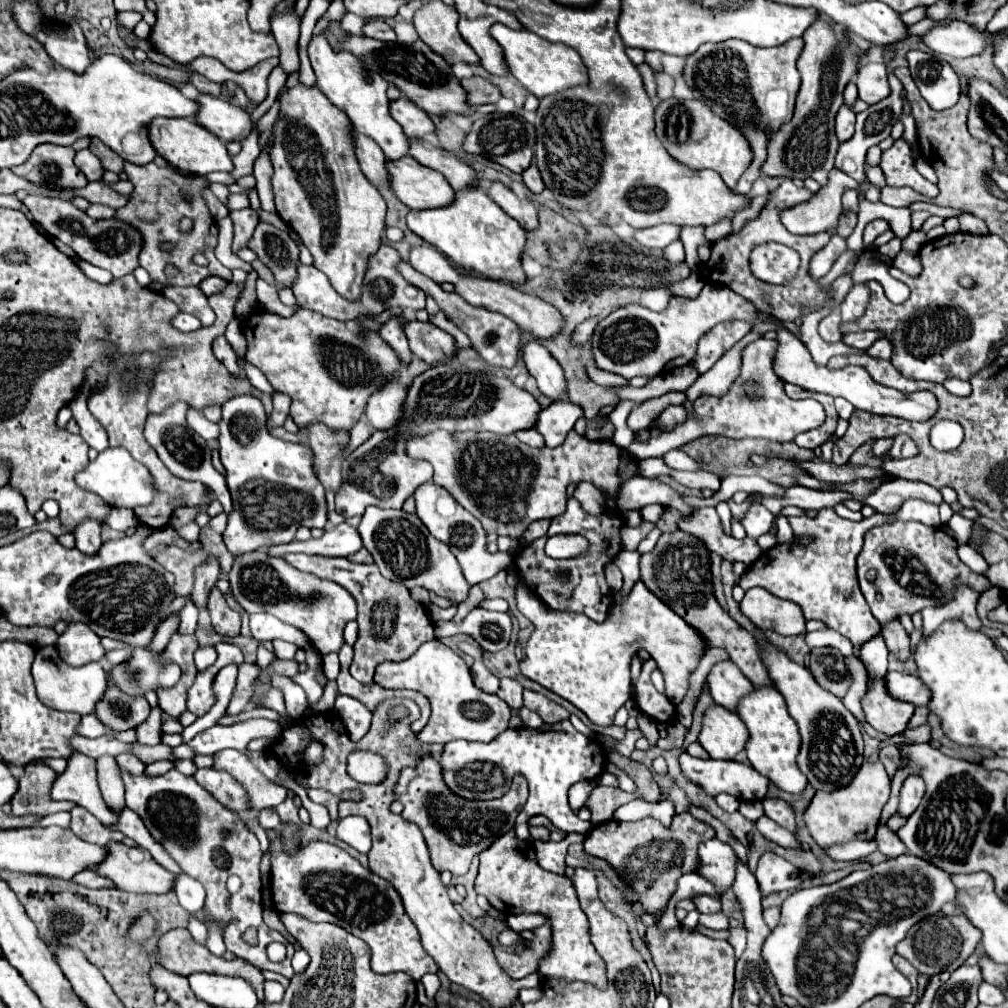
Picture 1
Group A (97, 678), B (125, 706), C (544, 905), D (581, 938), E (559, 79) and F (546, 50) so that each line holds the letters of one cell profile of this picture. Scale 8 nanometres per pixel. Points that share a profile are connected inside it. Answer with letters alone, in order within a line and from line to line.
A
B
C D
E F

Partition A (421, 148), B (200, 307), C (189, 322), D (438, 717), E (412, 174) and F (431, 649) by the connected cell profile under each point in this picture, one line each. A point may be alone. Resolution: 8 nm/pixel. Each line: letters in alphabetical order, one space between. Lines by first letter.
A
B
C
D F
E

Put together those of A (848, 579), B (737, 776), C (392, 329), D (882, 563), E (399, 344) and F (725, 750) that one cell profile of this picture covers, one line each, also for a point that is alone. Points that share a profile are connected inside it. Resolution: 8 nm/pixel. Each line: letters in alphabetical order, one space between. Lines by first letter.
A
B
C E
D
F

